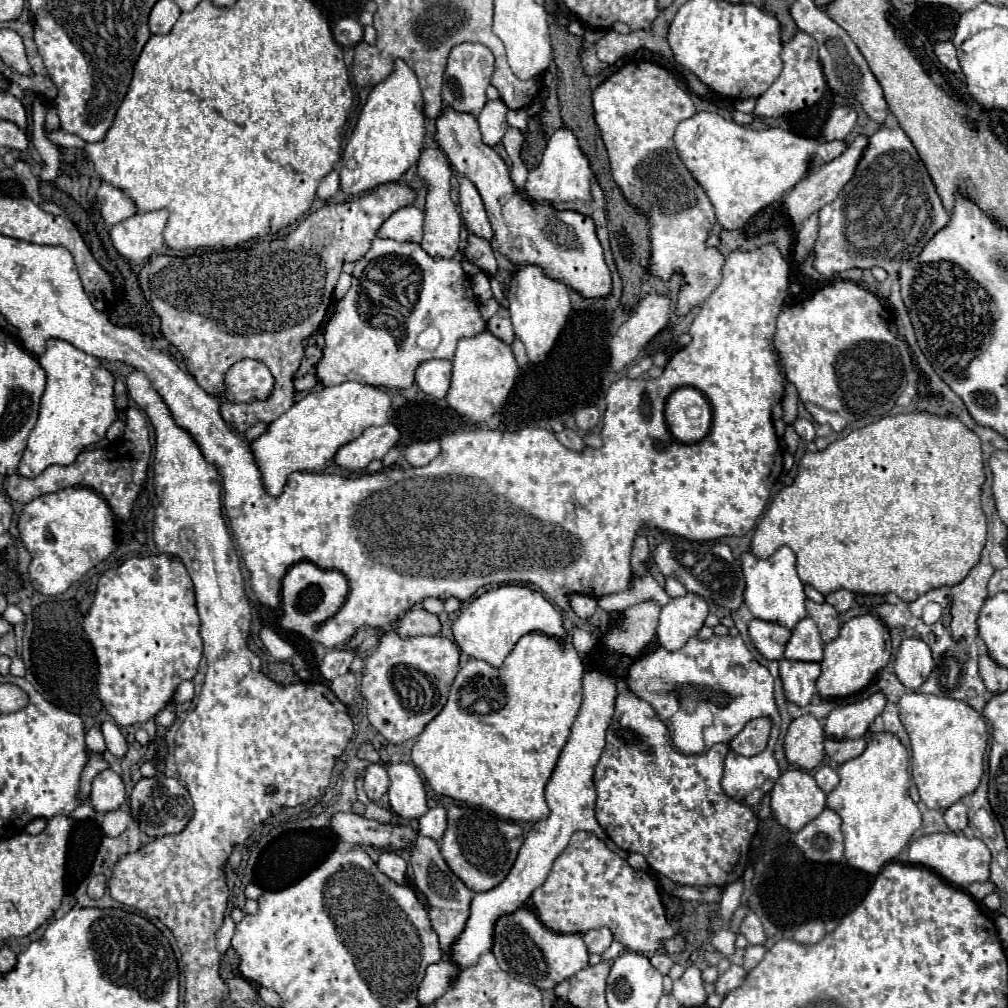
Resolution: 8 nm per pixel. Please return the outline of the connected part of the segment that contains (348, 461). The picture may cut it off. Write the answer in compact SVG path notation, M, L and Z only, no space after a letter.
M394 424L386 426L372 426L360 438L344 444L336 456L334 464L346 470L364 470L372 460L384 458L384 454L398 442L400 432Z

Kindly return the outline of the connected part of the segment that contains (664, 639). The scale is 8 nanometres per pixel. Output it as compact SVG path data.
M696 594L672 598L660 610L658 620L658 642L668 650L678 650L688 638L696 636L704 618L708 616L708 600Z

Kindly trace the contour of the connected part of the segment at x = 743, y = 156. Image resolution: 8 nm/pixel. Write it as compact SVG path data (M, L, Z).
M698 112L692 118L682 120L676 128L674 142L682 162L708 194L716 210L716 220L726 232L744 228L756 212L780 202L788 190L808 176L810 164L816 158L826 164L848 148L846 140L822 142L816 138L796 136L782 128L750 130L712 112Z

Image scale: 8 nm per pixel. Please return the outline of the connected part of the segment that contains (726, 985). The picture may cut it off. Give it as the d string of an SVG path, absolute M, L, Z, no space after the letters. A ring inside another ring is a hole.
M730 966L724 974L718 976L718 980L714 982L714 990L718 996L724 998L728 992L740 988L744 978L746 978L746 970L742 966Z

